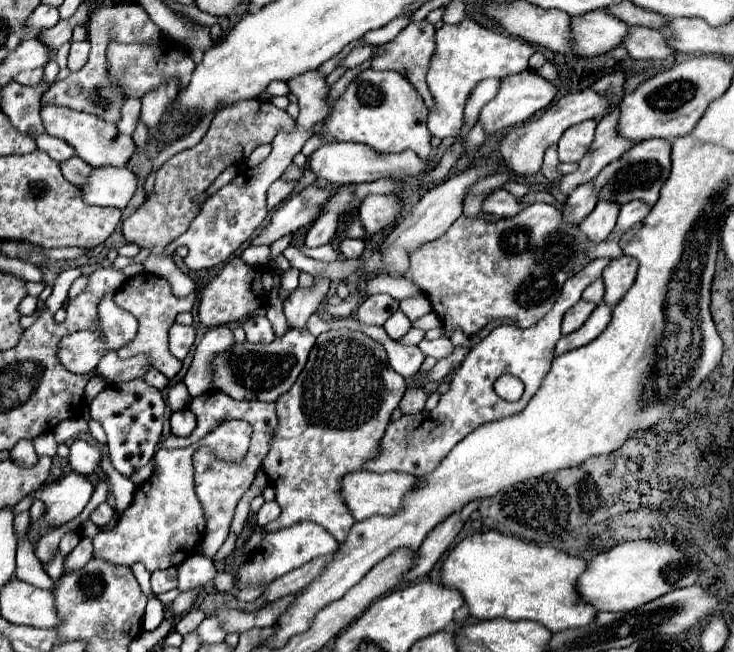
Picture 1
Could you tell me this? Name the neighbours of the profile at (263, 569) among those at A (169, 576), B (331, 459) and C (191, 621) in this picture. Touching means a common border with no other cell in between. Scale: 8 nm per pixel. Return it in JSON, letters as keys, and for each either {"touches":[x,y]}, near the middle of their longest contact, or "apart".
{"A":"apart","B":{"touches":[307,521]},"C":"apart"}

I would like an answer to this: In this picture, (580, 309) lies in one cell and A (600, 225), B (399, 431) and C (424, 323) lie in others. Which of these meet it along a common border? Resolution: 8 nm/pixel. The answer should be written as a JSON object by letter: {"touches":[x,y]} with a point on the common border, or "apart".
{"A":"apart","B":{"touches":[564,315]},"C":"apart"}

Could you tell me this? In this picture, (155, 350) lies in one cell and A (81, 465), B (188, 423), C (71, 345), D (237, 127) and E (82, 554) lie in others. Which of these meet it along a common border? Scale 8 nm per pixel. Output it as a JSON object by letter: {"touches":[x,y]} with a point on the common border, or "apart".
{"A":"apart","B":"apart","C":{"touches":[132,314]},"D":{"touches":[160,276]},"E":"apart"}

